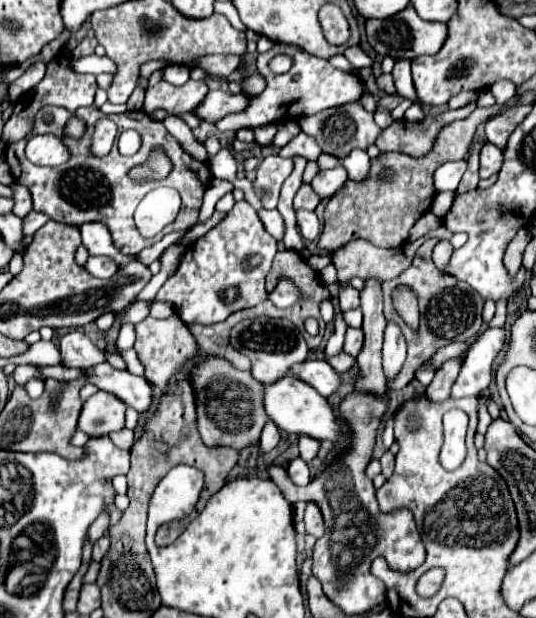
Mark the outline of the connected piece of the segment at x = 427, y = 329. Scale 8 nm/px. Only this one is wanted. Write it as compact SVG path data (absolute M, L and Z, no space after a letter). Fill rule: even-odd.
M429 238L417 250L413 264L399 278L383 284L385 319L386 321L394 321L399 325L407 343L407 360L403 364L401 372L397 374L397 378L389 384L389 390L401 390L403 386L407 386L413 380L413 374L419 368L419 364L429 360L439 348L447 346L449 342L467 342L467 340L475 338L483 328L483 320L481 320L483 298L471 286L465 286L465 282L437 274L437 268L431 260L431 250L437 242L439 242L437 238ZM396 286L407 286L417 296L417 302L419 302L419 328L417 330L408 326L394 309L391 295Z

